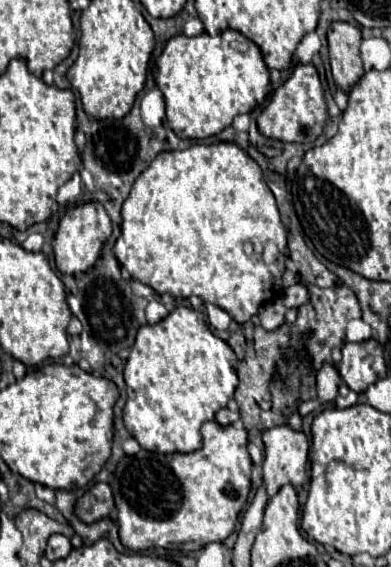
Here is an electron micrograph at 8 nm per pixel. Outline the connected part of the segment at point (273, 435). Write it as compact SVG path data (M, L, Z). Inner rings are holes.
M287 424L265 430L265 462L263 462L263 482L267 494L275 496L281 486L291 484L301 488L307 474L307 452L309 440L303 432L291 430Z

